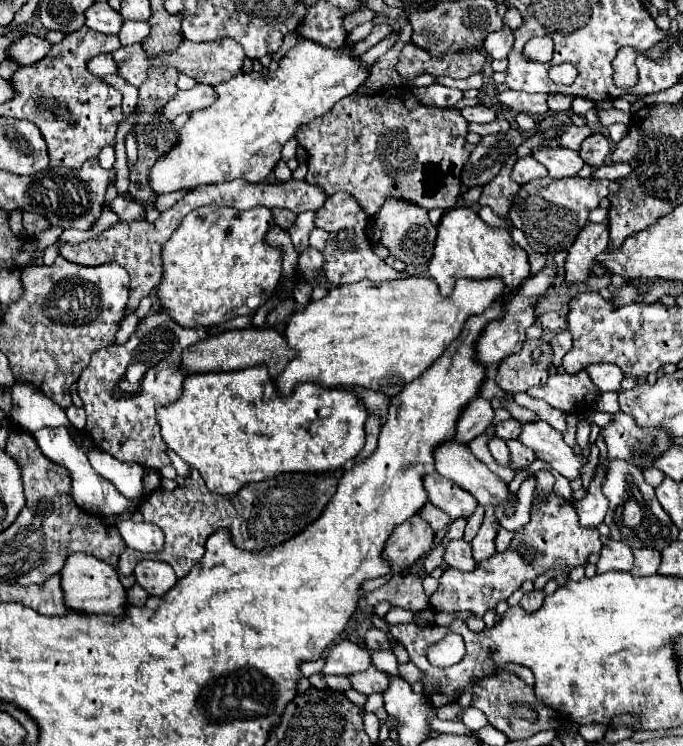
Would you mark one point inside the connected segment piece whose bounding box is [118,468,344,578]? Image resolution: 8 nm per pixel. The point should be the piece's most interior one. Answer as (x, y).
(264, 514)

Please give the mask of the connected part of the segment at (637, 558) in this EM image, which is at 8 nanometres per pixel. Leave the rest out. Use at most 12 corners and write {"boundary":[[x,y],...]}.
{"boundary":[[634,552],[632,576],[652,576],[660,566],[660,552]]}

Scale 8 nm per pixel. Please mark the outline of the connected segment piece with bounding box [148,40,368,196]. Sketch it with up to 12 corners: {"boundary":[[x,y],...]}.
{"boundary":[[310,40],[216,84],[150,168],[160,196],[266,180],[300,126],[366,82]]}

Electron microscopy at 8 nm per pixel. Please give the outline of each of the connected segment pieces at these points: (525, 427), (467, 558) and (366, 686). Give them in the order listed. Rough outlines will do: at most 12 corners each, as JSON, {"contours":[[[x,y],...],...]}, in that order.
{"contours":[[[544,420],[522,422],[518,442],[564,478],[580,478],[586,458]],[[448,540],[444,562],[462,572],[476,568],[470,544]],[[376,666],[348,676],[360,694],[384,692],[386,674]]]}

